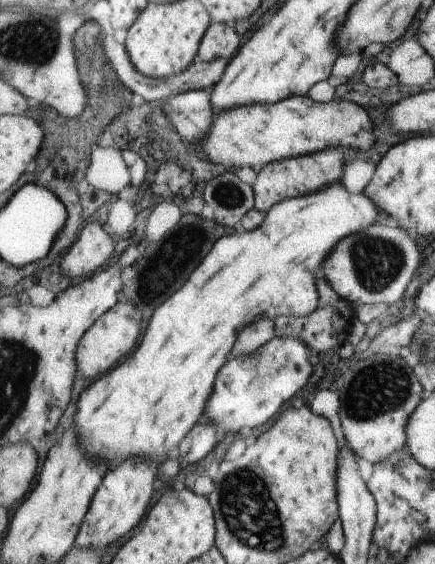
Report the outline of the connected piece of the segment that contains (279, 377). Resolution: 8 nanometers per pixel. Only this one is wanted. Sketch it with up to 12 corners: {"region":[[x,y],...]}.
{"region":[[275,337],[230,357],[204,415],[262,427],[304,389],[315,353]]}

